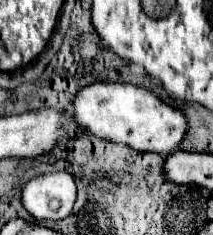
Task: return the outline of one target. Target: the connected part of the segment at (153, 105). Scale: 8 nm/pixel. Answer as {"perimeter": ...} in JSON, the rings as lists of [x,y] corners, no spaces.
{"perimeter":[[[94,83],[76,93],[74,121],[94,137],[128,145],[134,151],[152,151],[160,155],[174,151],[186,131],[186,119],[180,111],[162,105],[150,91],[126,83]]]}

